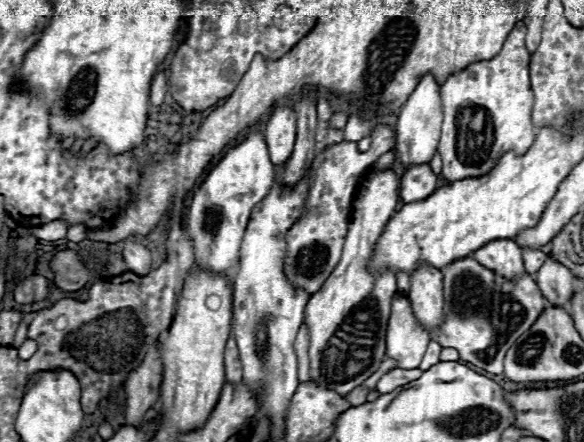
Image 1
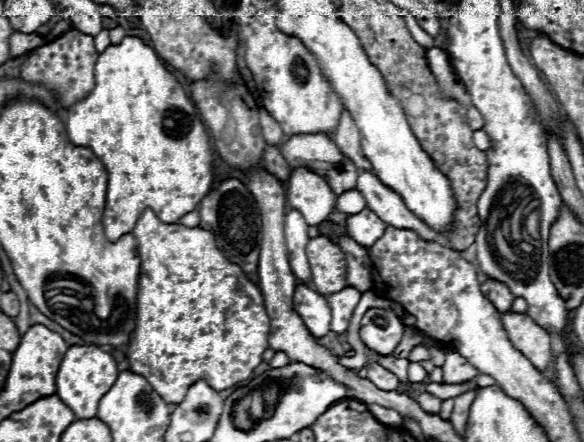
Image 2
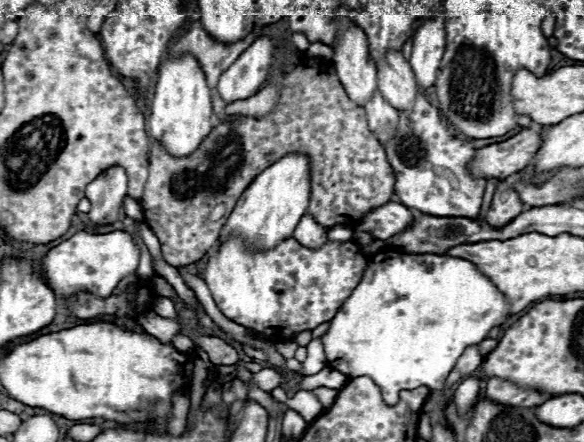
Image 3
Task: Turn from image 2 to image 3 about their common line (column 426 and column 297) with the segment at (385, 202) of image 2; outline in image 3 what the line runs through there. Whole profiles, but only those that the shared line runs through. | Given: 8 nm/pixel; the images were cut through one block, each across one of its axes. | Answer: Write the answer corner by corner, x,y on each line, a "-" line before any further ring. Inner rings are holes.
308,214
302,216
300,224
296,226
294,238
296,238
302,246
312,248
312,250
322,248
322,246
328,242
326,230
322,230
322,226
318,226
318,222
314,222
314,218
310,218

